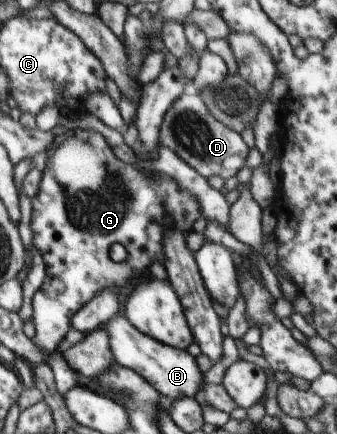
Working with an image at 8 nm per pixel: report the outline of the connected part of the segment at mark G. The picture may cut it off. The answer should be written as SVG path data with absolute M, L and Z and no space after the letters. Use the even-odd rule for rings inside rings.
M94 129L90 130L90 136L86 138L90 141L76 135L70 136L54 150L49 170L42 173L38 192L31 198L30 228L33 231L33 246L40 251L46 265L44 282L33 296L32 321L36 335L32 340L45 353L57 351L58 345L70 332L72 317L100 291L114 286L119 294L120 286L124 288L136 274L143 274L152 262L158 260L164 264L163 240L169 229L174 228L188 236L193 231L194 222L203 216L198 199L190 191L182 190L173 178L120 161L104 136L100 132L94 132ZM114 242L126 248L128 256L125 261L117 263L110 259L110 246Z

